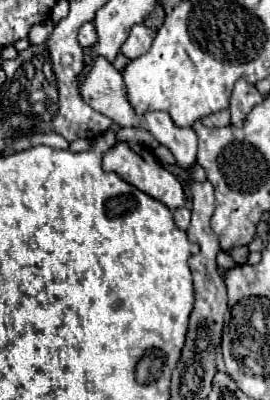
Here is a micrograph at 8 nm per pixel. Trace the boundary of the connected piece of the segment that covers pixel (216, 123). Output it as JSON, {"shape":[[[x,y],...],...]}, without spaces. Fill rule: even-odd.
{"shape":[[[228,109],[218,111],[215,115],[203,117],[201,121],[203,121],[203,125],[207,125],[207,127],[225,127],[225,125],[230,124],[230,112]]]}

